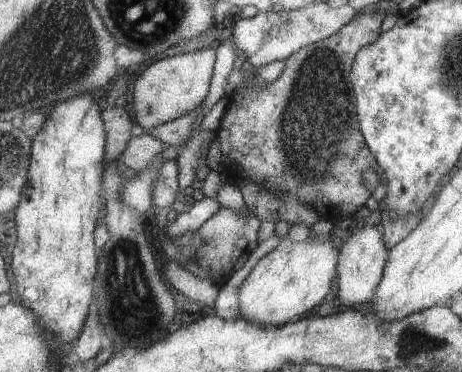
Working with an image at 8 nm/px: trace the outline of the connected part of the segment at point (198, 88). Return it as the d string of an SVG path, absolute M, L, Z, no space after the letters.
M213 48L199 49L161 59L146 68L134 84L134 112L140 131L154 129L177 120L202 106L211 90L217 52Z

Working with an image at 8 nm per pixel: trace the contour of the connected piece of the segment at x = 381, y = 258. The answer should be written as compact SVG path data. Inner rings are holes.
M366 225L351 234L351 238L340 247L338 266L338 296L340 303L350 306L367 304L375 296L379 283L383 280L384 270L389 261L383 229L381 226Z

